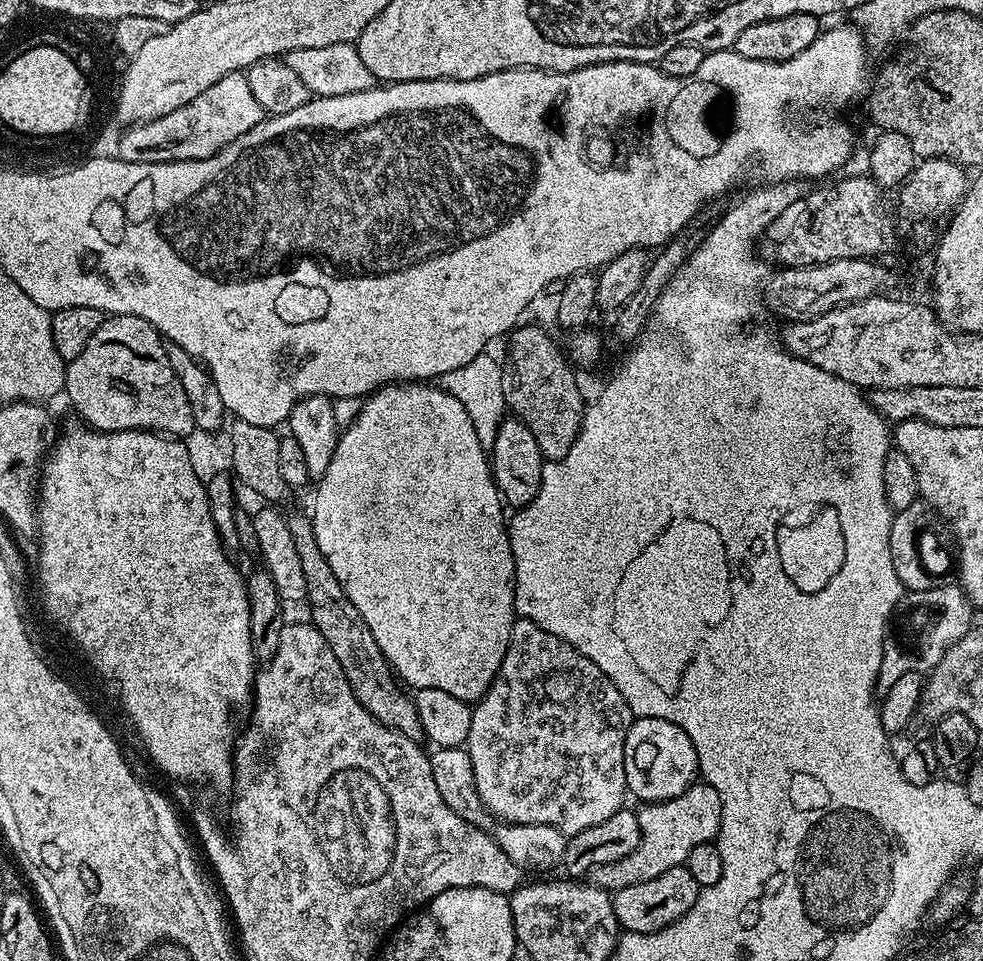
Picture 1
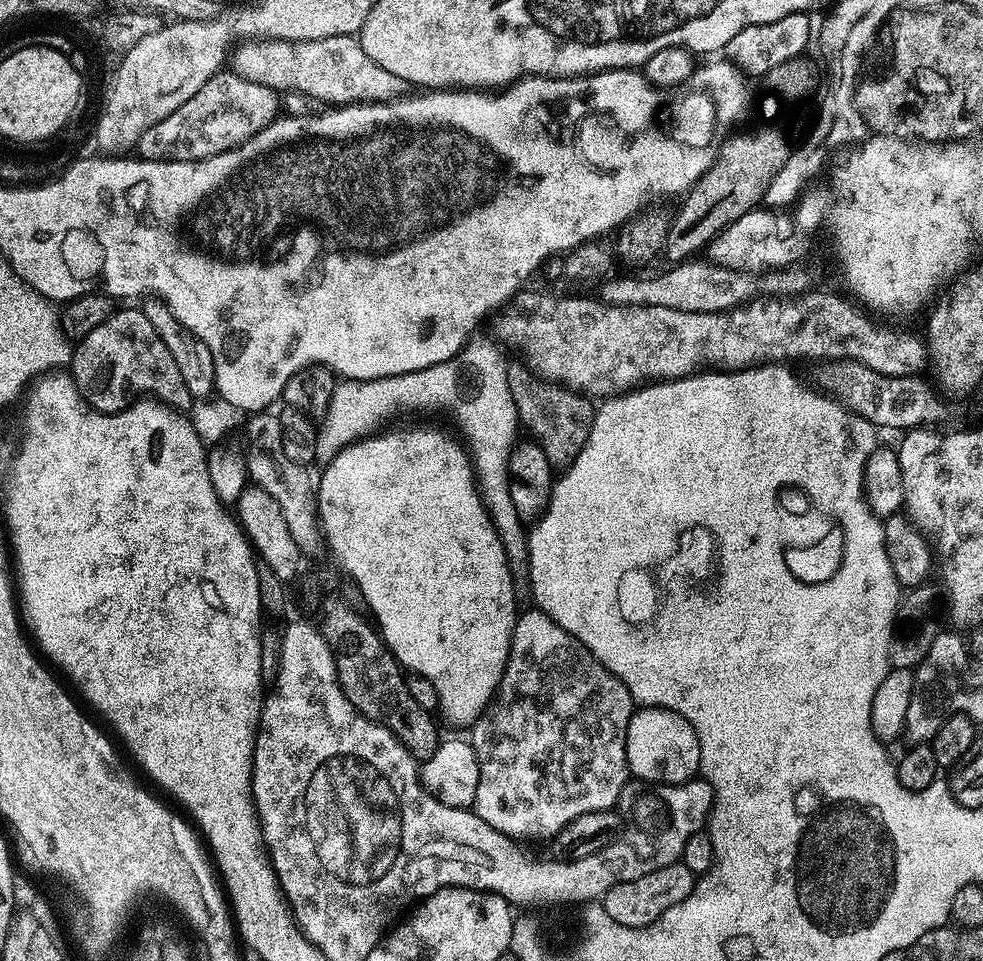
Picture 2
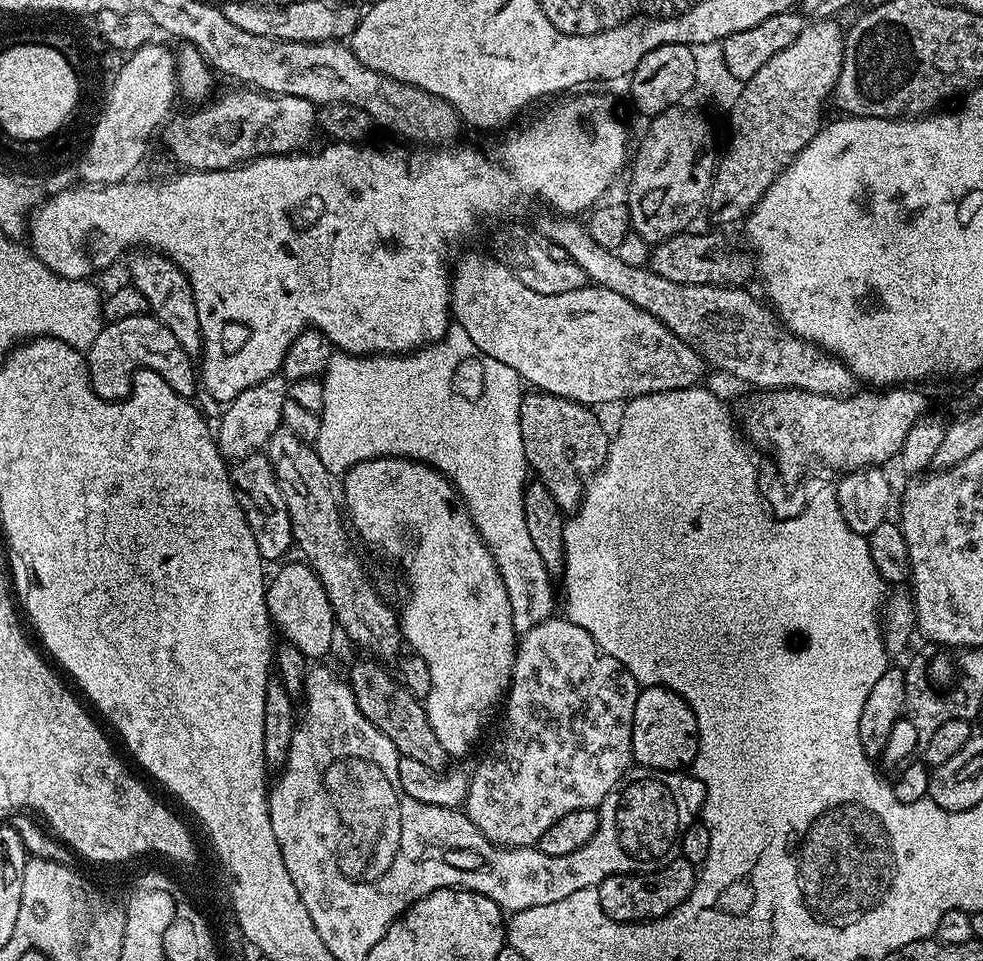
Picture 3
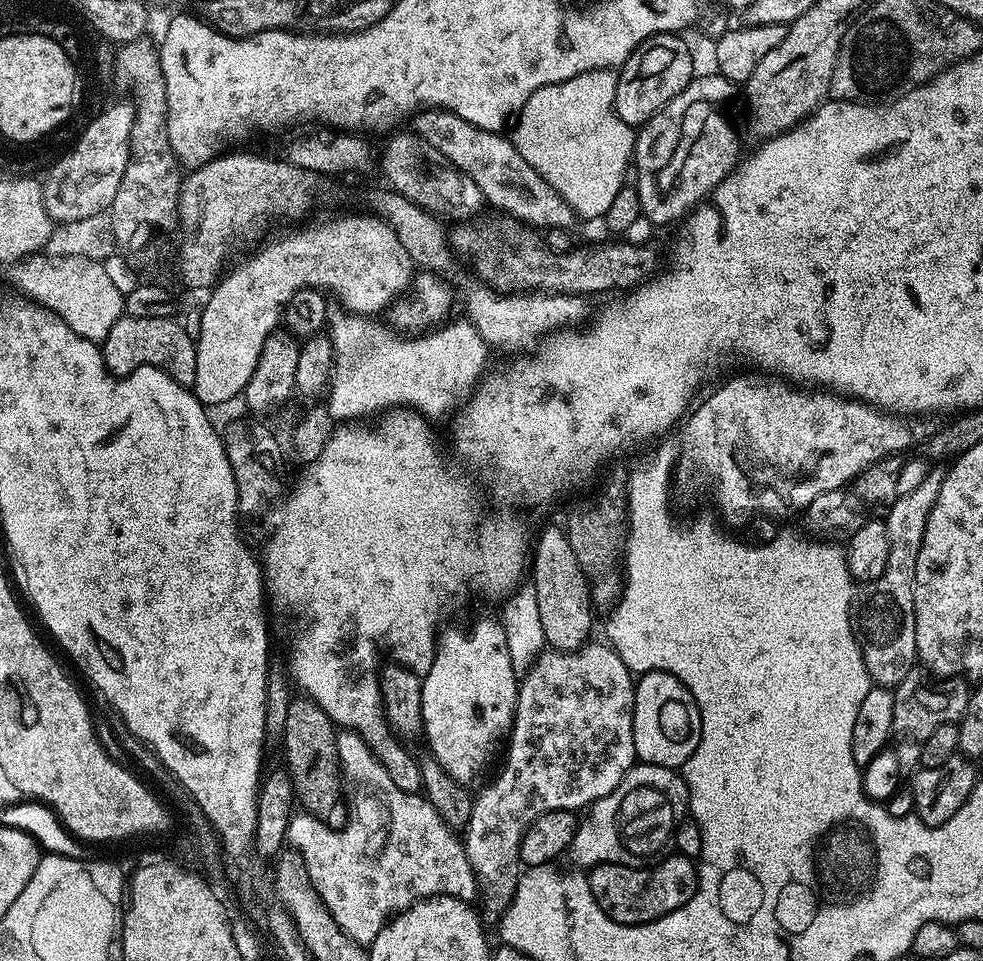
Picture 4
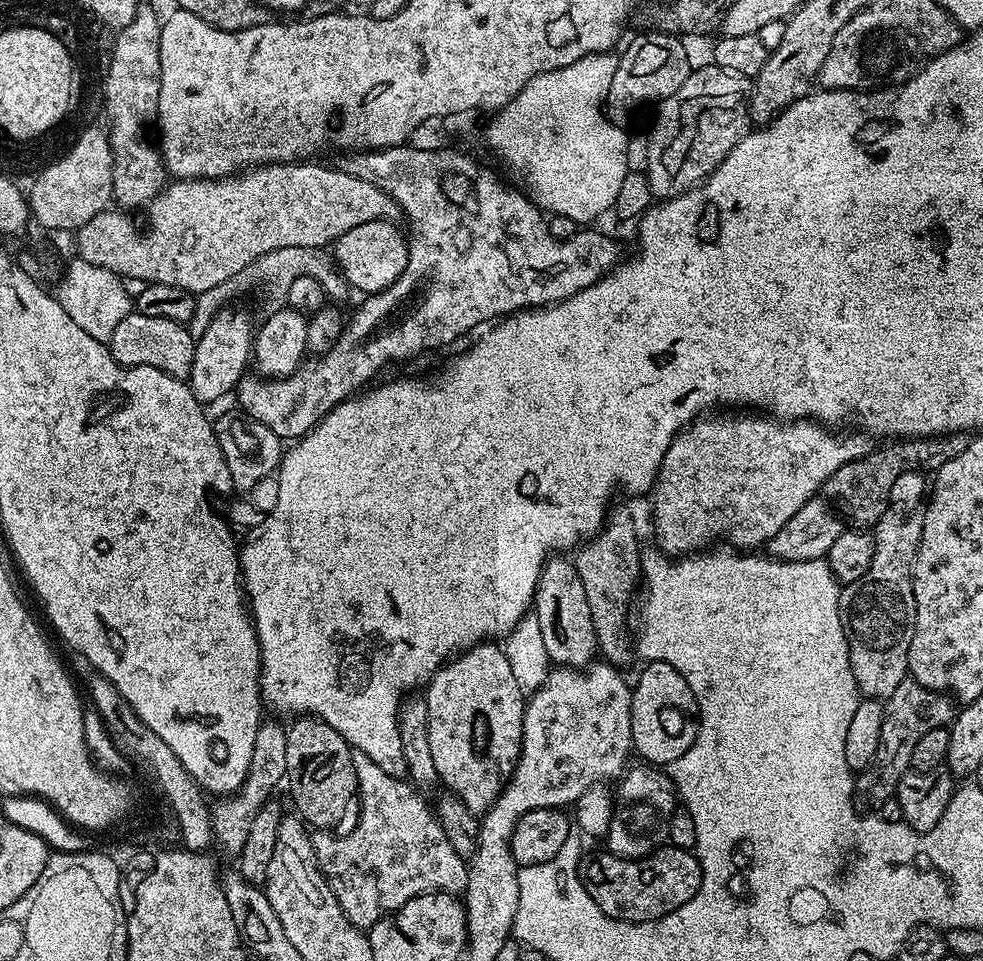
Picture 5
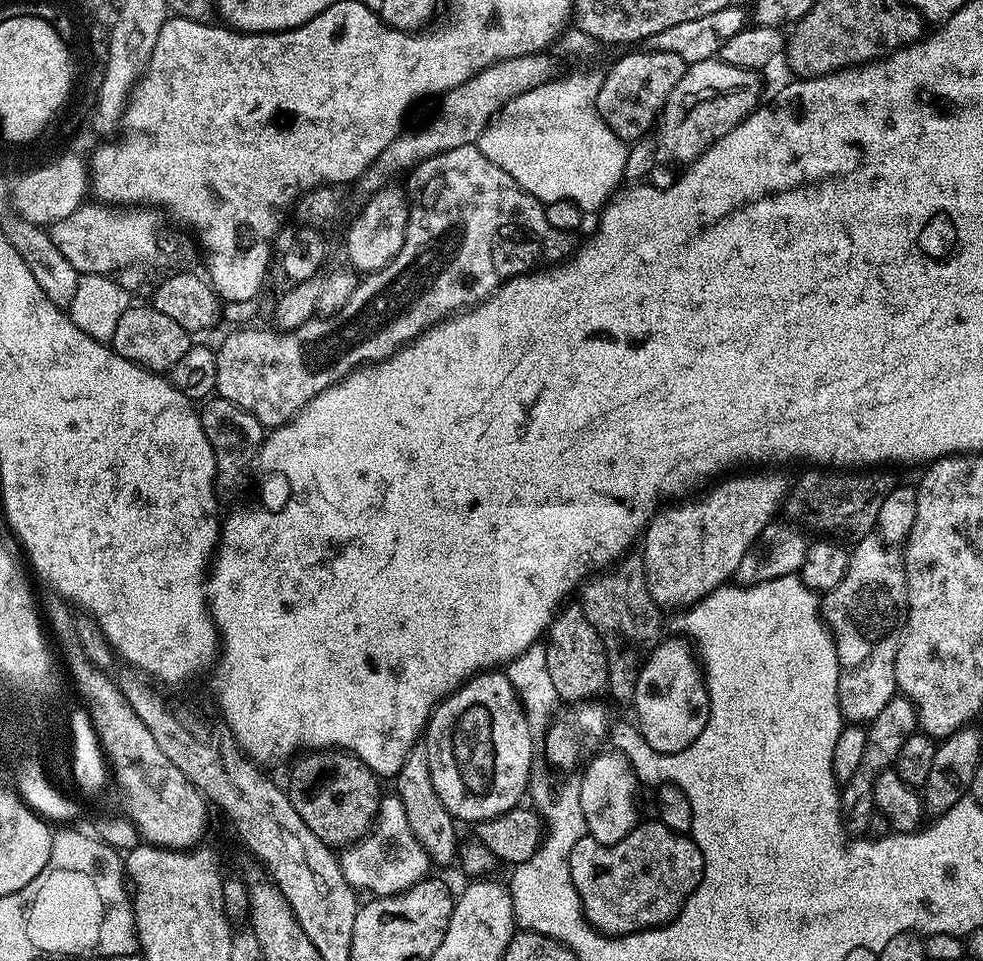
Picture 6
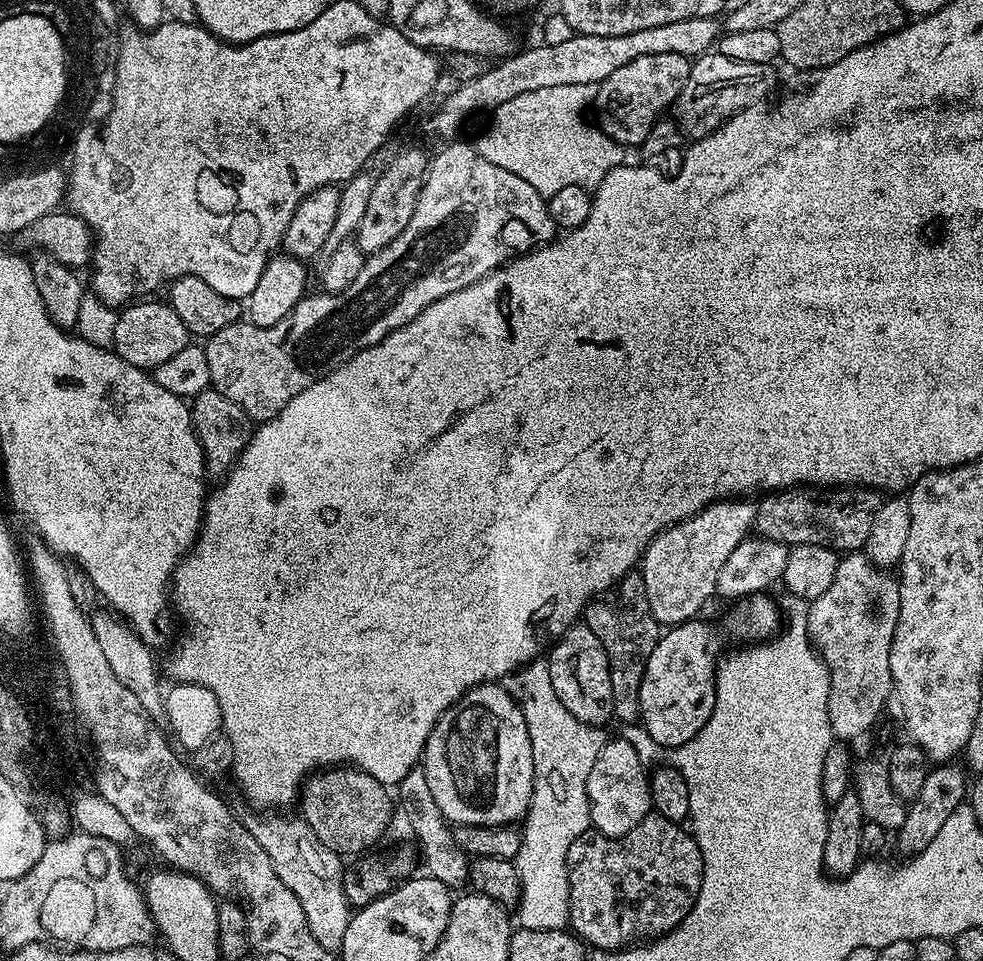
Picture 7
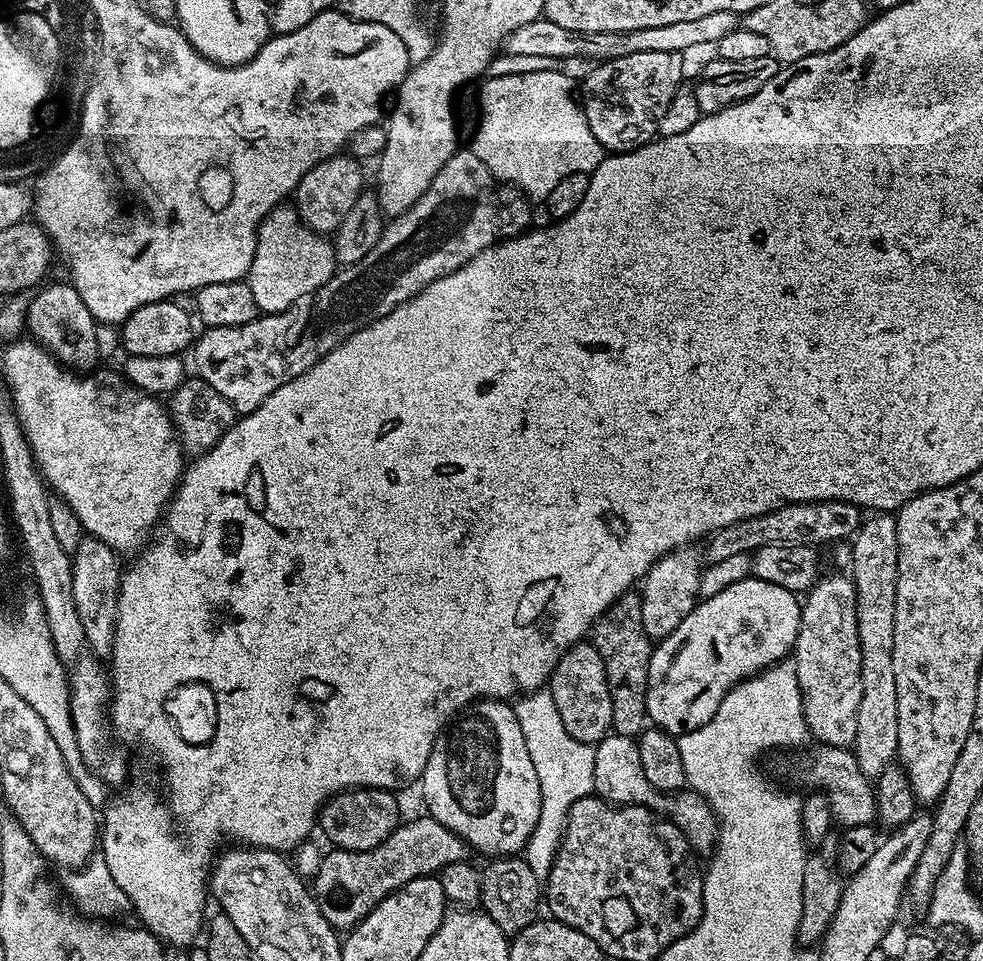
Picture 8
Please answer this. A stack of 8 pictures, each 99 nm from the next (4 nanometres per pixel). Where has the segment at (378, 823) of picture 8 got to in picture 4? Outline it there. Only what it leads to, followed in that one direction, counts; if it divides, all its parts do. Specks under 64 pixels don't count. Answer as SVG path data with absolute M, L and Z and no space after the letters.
M304 694L292 696L292 700L286 710L286 722L280 729L284 754L286 756L286 769L291 775L292 784L295 790L295 797L307 807L311 815L327 816L336 804L336 780L338 784L338 772L336 769L336 726L317 703Z

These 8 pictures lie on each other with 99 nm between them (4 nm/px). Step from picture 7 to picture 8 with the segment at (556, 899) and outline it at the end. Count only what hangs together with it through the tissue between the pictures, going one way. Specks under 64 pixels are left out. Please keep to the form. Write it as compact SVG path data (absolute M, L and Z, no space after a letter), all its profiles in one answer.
M536 689L535 692L521 695L513 703L513 708L522 727L526 750L530 750L534 770L538 770L542 794L540 817L526 845L526 859L534 874L544 878L552 869L556 850L560 847L564 828L568 825L568 810L574 802L591 795L595 789L593 780L596 753L591 745L578 742L567 734L549 689Z

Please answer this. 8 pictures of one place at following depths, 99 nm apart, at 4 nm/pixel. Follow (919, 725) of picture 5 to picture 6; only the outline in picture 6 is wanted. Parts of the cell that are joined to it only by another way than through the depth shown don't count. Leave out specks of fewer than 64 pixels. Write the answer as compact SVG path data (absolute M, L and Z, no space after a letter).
M894 695L890 698L890 702L886 702L886 707L870 721L867 729L866 751L862 754L862 763L852 777L843 781L840 789L840 821L850 834L867 833L870 818L876 811L874 781L878 778L878 774L889 771L895 765L898 750L902 750L906 738L910 738L918 730L916 708L907 696Z

